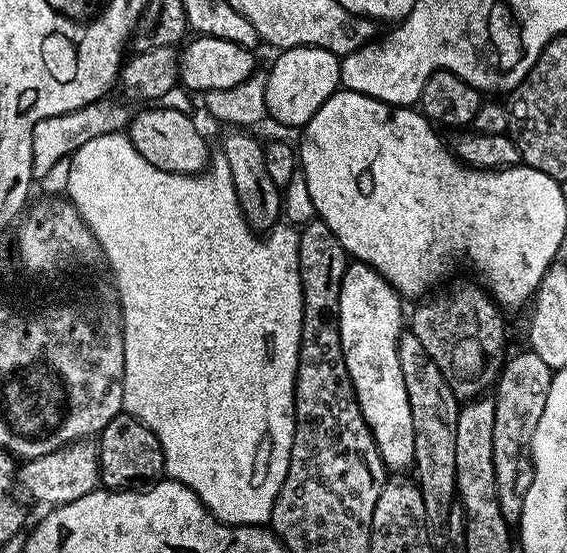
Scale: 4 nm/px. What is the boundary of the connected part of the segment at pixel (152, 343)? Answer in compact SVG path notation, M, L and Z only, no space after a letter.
M118 133L105 136L94 137L91 141L86 141L80 148L74 151L69 157L63 157L57 161L48 172L37 181L38 188L41 187L44 194L51 197L57 197L61 194L69 196L76 209L81 213L81 217L85 221L85 225L89 225L89 229L97 237L97 241L103 250L103 258L106 266L111 266L111 271L115 274L113 278L113 287L117 292L119 300L119 308L123 311L123 340L125 341L125 373L123 374L123 411L131 415L137 421L144 423L150 431L157 437L157 441L161 441L161 449L163 450L163 469L164 472L174 482L185 485L198 497L204 507L210 511L213 518L219 520L220 524L230 525L232 527L258 527L267 525L271 522L271 510L275 504L277 493L281 489L281 485L285 481L285 473L289 469L289 457L291 456L291 446L293 445L293 433L295 432L295 374L297 373L297 361L299 360L299 346L301 345L301 325L303 324L303 290L301 289L301 273L299 272L299 231L291 225L279 225L274 228L266 236L267 247L263 247L263 243L258 234L251 230L247 219L243 215L242 209L239 208L237 201L237 193L233 189L233 181L231 180L231 170L225 161L222 153L216 154L210 160L209 166L202 173L197 175L174 175L168 171L157 169L153 165L149 165L149 161L145 161L145 157L141 157L139 150L131 144L130 138L126 134Z

